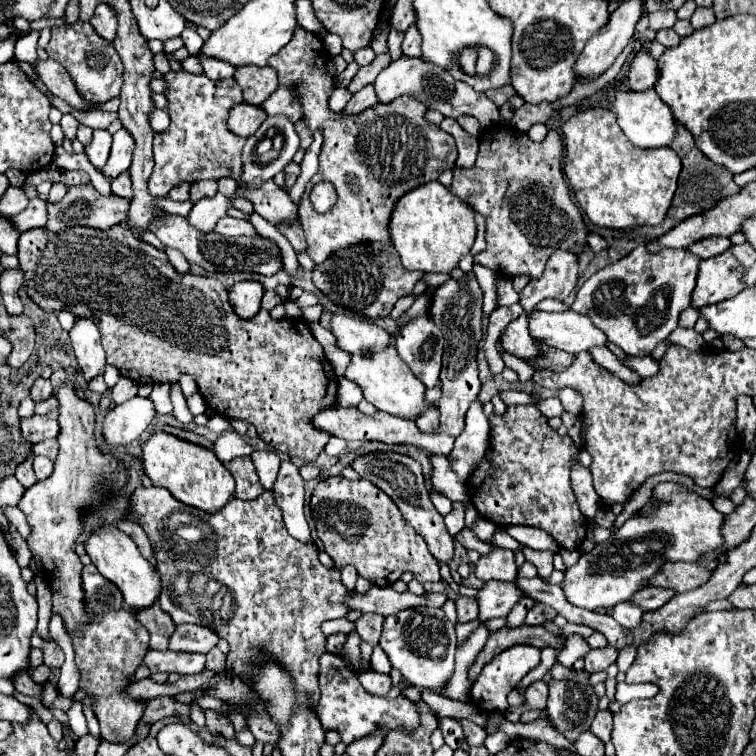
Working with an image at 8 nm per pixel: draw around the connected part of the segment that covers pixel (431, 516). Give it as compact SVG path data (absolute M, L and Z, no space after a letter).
M373 452L373 454L363 454L357 456L351 464L349 464L361 478L371 480L377 488L381 488L387 496L391 496L391 500L397 504L397 508L401 510L403 518L425 538L429 552L439 560L439 562L449 562L453 558L453 538L449 536L443 516L435 510L431 498L429 498L429 490L427 484L423 482L423 474L421 474L421 464L405 454L397 454L397 452Z

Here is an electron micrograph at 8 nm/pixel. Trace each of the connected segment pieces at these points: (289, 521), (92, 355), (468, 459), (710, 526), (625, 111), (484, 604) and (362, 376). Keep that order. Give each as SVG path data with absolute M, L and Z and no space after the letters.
M291 460L281 462L273 492L275 492L275 500L279 508L283 510L283 522L285 522L287 532L295 540L301 540L303 544L313 542L309 524L303 514L303 494L305 494L303 478Z
M77 318L69 338L83 378L91 382L101 376L105 372L105 350L101 346L101 334L95 322L89 318Z
M475 400L465 416L465 428L455 440L455 448L449 454L449 462L453 470L459 474L459 478L467 480L473 472L473 468L481 462L485 456L489 442L489 420L483 414L483 404Z
M675 482L659 484L653 490L653 498L659 504L651 516L633 516L615 530L609 540L597 544L591 552L581 554L577 564L565 570L561 588L567 602L585 610L597 610L601 606L613 608L617 602L629 600L637 590L647 586L647 580L665 560L695 562L701 554L723 544L723 514L719 514L709 500Z
M653 88L643 90L643 92L617 92L613 104L615 104L615 114L617 114L617 122L619 122L621 130L637 148L669 146L671 140L675 138L675 134L677 134L675 118L671 114L669 106L663 104L663 100L657 96L657 92Z
M485 582L483 588L475 594L475 600L479 604L479 622L507 616L521 598L523 594L513 582Z
M391 334L391 344L387 344L387 348L383 348L383 352L351 354L351 364L347 366L345 378L353 380L363 390L363 396L367 402L371 402L377 410L383 410L387 414L415 420L423 410L429 408L429 404L423 402L425 386L415 376L411 376L411 370L399 358L399 354L395 350L393 334Z

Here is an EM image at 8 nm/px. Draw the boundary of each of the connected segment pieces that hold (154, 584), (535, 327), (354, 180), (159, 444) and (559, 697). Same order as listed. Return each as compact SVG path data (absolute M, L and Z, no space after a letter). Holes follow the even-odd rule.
M103 526L95 534L89 536L85 548L87 548L87 554L89 554L91 562L97 566L97 570L121 590L123 602L129 608L143 610L159 598L159 594L161 594L161 576L157 574L157 568L139 554L135 542L129 540L127 534L123 534L115 526Z
M531 312L529 314L529 332L531 338L569 352L579 354L593 346L605 346L607 336L593 326L593 322L577 312Z
M297 28L293 40L285 48L281 48L275 56L271 56L271 60L269 60L269 66L279 76L279 84L297 86L299 102L303 106L303 120L309 126L309 130L315 132L319 128L319 130L323 130L323 138L325 138L321 154L319 154L319 172L309 180L301 206L299 206L299 222L301 222L301 226L305 230L305 238L307 238L307 254L311 256L311 260L315 264L321 264L323 260L327 260L327 256L337 248L349 248L349 246L355 246L355 244L361 244L367 240L389 242L387 224L389 224L395 202L411 188L437 180L439 174L445 170L451 170L457 160L455 140L447 132L443 132L439 126L425 122L423 114L425 114L427 106L411 96L399 96L391 104L375 104L357 116L333 114L327 104L331 90L333 90L333 78L327 74L325 62L327 62L327 54L325 54L321 38L303 28ZM323 180L327 180L335 186L337 202L329 212L319 214L311 206L309 194L311 194L313 186Z
M165 432L153 434L143 444L143 466L145 474L155 486L167 488L171 496L175 496L175 500L199 508L203 512L217 512L229 502L229 498L235 496L235 480L227 472L223 462L217 460L213 450L207 450L203 446L191 444Z
M573 670L573 674L563 680L549 682L547 714L555 728L571 742L585 730L589 730L591 720L597 714L597 694L589 684L589 672Z

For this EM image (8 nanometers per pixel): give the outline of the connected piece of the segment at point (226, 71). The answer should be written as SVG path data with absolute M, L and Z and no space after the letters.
M197 56L201 66L203 66L203 74L209 76L211 80L223 80L223 78L231 78L235 72L235 66L223 62L223 60L215 60L209 56Z

